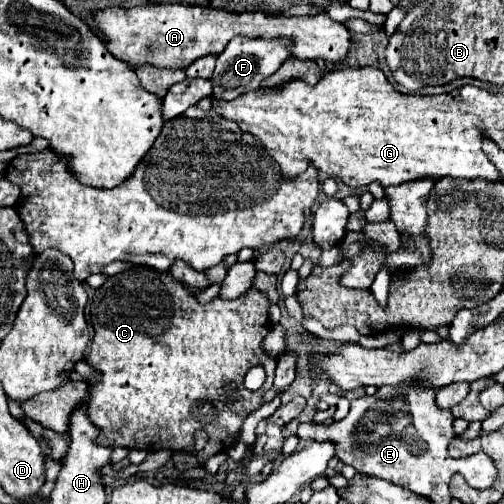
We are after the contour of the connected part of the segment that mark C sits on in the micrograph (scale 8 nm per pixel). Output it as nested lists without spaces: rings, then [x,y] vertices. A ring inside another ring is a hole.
[[[137,267],[137,269],[129,269],[129,271],[123,271],[123,273],[117,273],[113,277],[107,279],[107,283],[103,287],[99,287],[89,303],[89,309],[91,309],[91,323],[93,323],[93,329],[95,329],[95,337],[93,337],[93,343],[91,343],[91,351],[87,353],[87,361],[101,373],[99,379],[95,383],[91,383],[91,397],[89,397],[89,417],[91,421],[101,427],[101,445],[105,447],[127,447],[127,449],[143,449],[143,451],[159,451],[159,449],[169,449],[169,451],[189,451],[189,453],[195,453],[193,449],[193,433],[197,429],[205,429],[207,435],[209,435],[209,441],[205,445],[203,451],[197,451],[197,459],[199,463],[205,463],[211,455],[215,453],[223,453],[223,451],[229,451],[237,439],[239,439],[239,431],[241,431],[241,423],[243,419],[257,407],[261,405],[261,397],[265,391],[271,389],[273,385],[273,377],[275,377],[275,367],[277,367],[277,361],[273,357],[267,357],[263,355],[263,349],[261,349],[261,341],[263,337],[267,335],[267,331],[271,329],[271,323],[269,323],[269,317],[267,317],[267,307],[269,307],[269,301],[263,293],[259,293],[257,289],[249,289],[245,295],[233,299],[233,301],[223,301],[223,299],[213,299],[205,305],[197,303],[195,297],[179,283],[175,281],[169,273],[157,273],[157,271],[151,271],[147,267]],[[255,365],[263,365],[265,371],[267,371],[267,379],[263,383],[263,387],[259,391],[249,391],[245,385],[243,385],[243,379],[247,375],[247,371]]]

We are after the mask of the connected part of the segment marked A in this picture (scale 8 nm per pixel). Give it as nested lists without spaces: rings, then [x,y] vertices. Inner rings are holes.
[[[181,3],[143,5],[133,9],[109,7],[93,13],[95,25],[105,37],[105,47],[117,59],[127,63],[151,63],[155,67],[189,67],[195,59],[221,53],[235,35],[247,37],[291,37],[295,41],[291,55],[299,59],[345,61],[351,51],[351,33],[343,23],[333,21],[327,13],[305,17],[273,17],[263,11],[233,13],[215,7],[195,7]],[[153,51],[153,55],[149,55]]]

